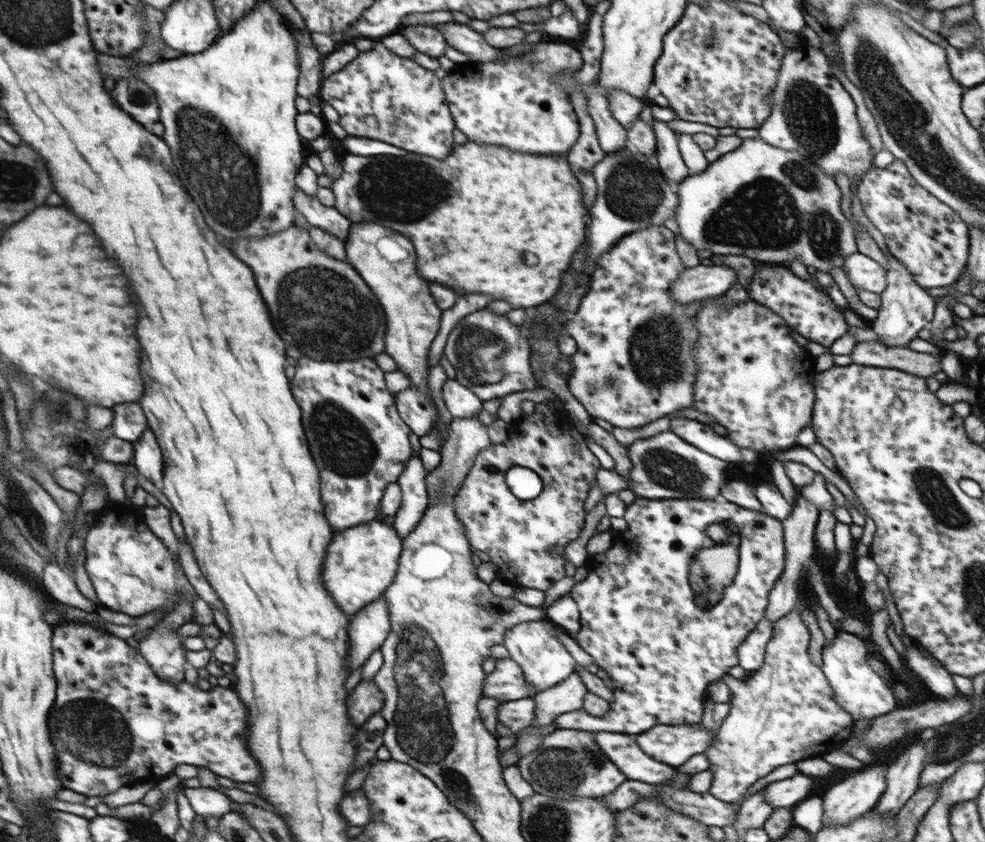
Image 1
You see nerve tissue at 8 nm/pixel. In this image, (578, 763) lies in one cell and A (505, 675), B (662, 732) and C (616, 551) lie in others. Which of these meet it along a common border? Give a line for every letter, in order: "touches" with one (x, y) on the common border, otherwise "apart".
A: apart
B: apart
C: touches (576, 729)

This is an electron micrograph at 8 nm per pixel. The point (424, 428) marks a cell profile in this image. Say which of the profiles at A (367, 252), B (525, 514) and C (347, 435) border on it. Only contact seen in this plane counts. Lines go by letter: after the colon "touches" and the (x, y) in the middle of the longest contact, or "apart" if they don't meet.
A: touches (425, 395)
B: apart
C: touches (400, 415)

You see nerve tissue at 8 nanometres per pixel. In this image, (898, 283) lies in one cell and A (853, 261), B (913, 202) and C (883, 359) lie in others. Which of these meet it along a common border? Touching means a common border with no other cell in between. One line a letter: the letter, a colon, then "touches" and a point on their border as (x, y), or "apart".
A: touches (886, 281)
B: touches (907, 270)
C: touches (891, 346)

